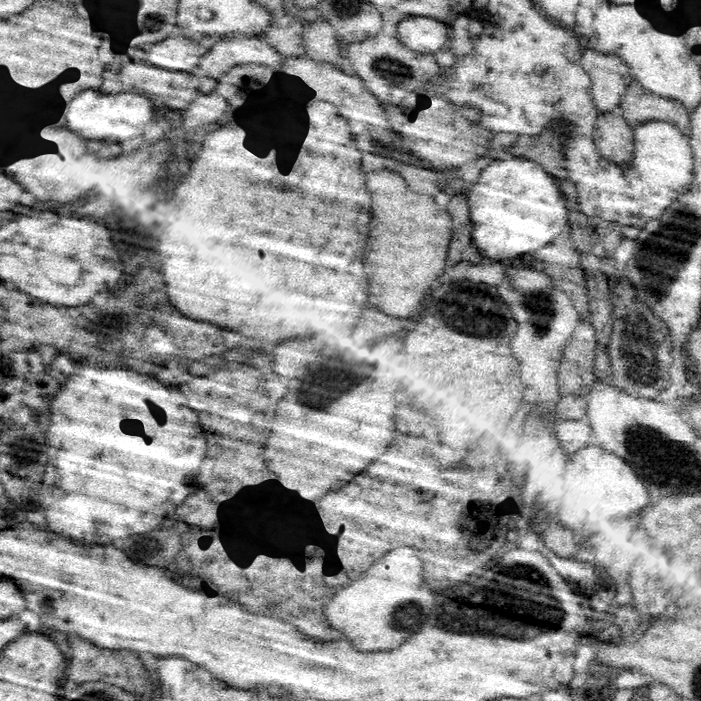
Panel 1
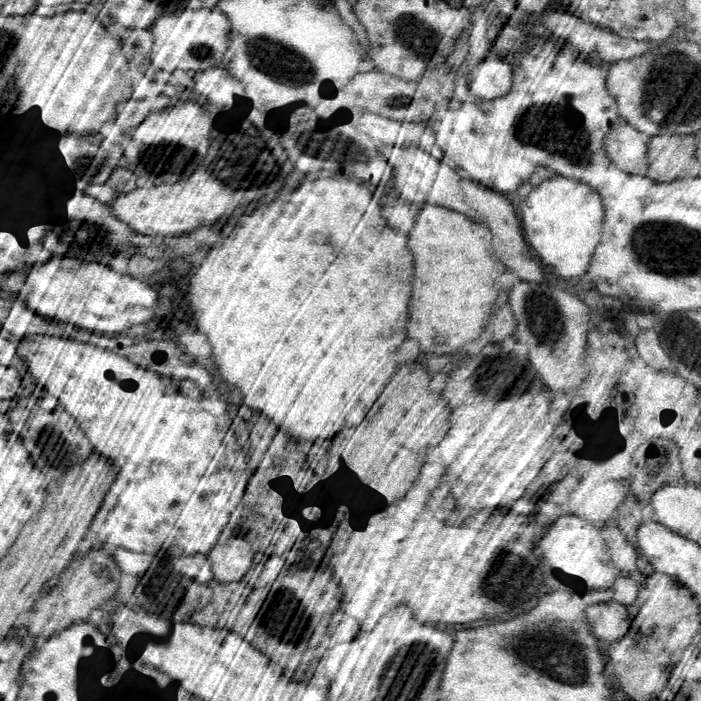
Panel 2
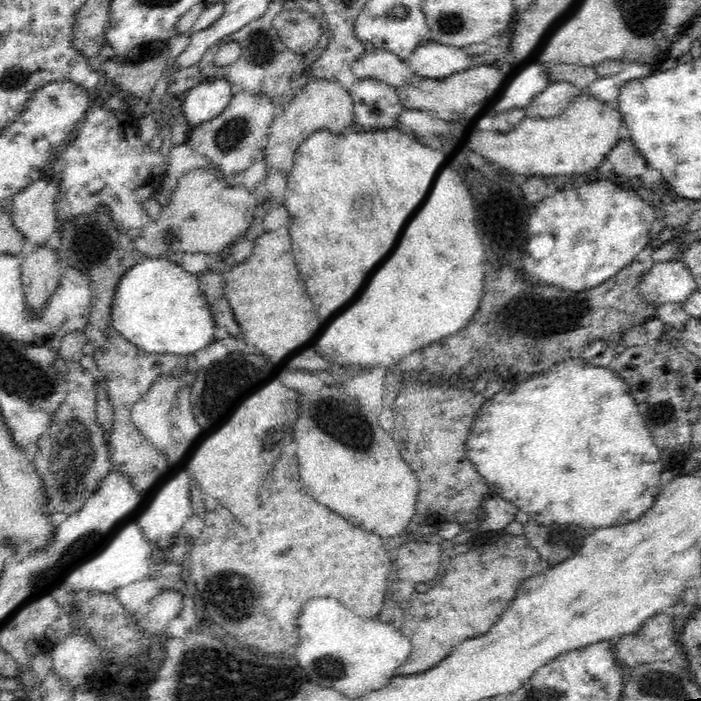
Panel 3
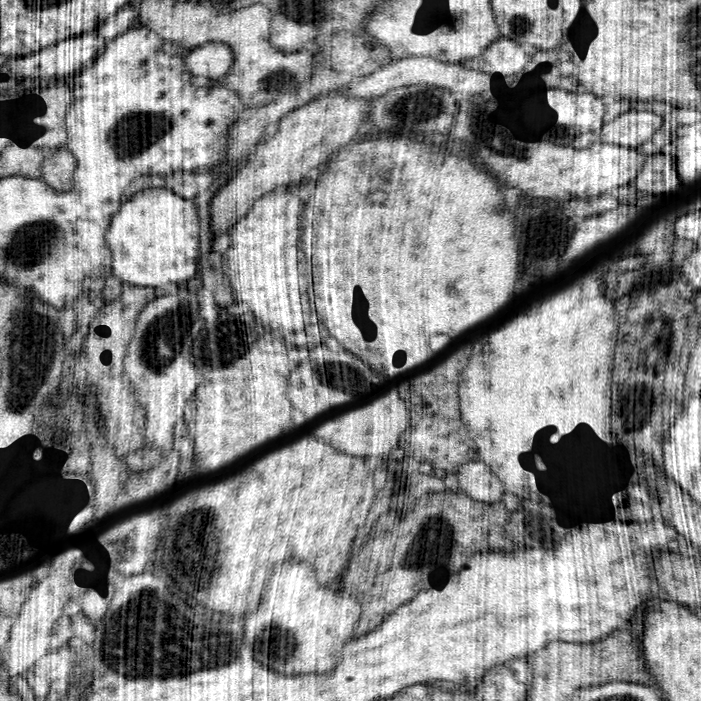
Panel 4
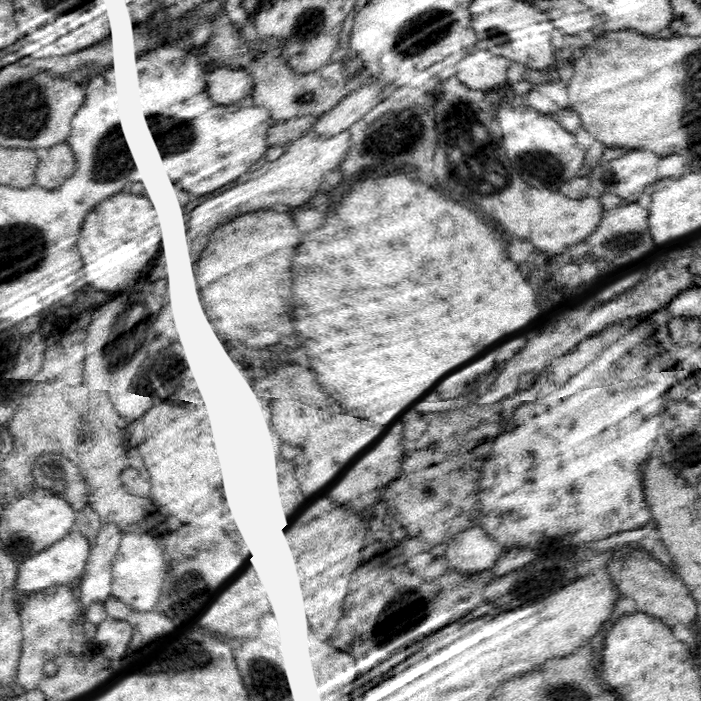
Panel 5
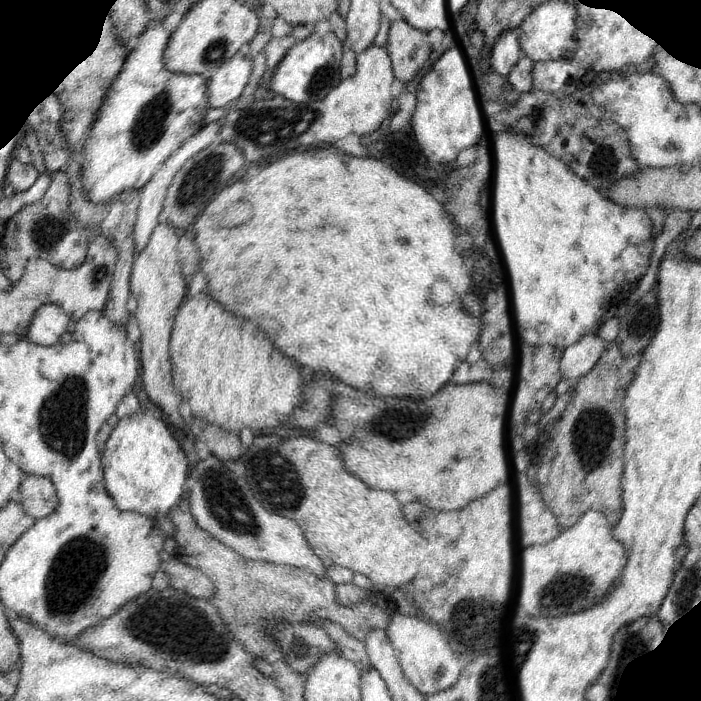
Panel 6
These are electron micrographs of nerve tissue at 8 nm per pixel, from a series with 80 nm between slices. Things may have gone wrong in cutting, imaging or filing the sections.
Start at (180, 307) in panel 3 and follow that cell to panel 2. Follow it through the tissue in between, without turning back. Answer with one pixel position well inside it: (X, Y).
(565, 223)

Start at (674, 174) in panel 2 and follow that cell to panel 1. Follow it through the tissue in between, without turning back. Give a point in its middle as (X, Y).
(639, 105)

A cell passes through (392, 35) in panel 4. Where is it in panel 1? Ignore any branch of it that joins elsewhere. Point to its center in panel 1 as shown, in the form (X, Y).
(209, 9)

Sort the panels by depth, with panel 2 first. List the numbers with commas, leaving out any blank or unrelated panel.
2, 5, 6, 4, 1, 3

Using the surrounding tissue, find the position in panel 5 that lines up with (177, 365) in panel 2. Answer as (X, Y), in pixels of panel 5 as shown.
(536, 354)

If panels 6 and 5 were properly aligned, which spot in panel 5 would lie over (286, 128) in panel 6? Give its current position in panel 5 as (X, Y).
(485, 168)

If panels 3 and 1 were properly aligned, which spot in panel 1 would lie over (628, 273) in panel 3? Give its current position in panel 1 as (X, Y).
(23, 299)

